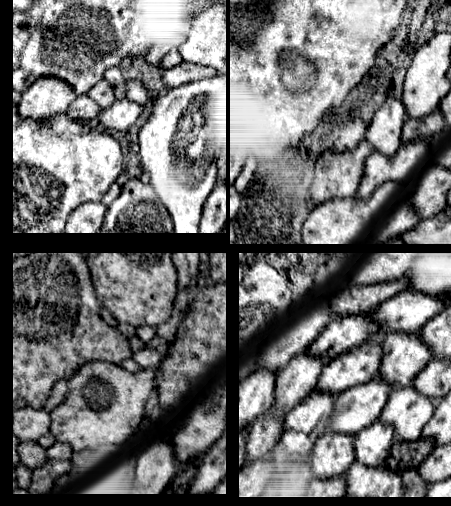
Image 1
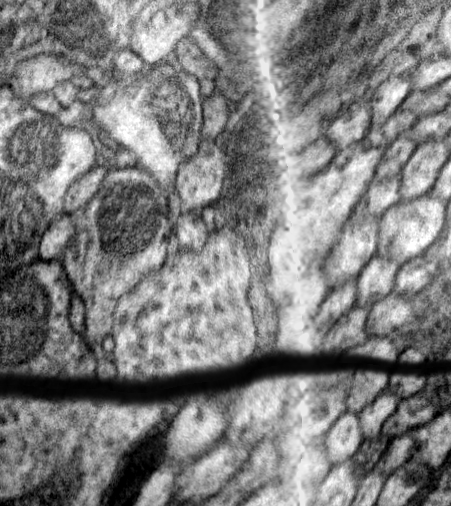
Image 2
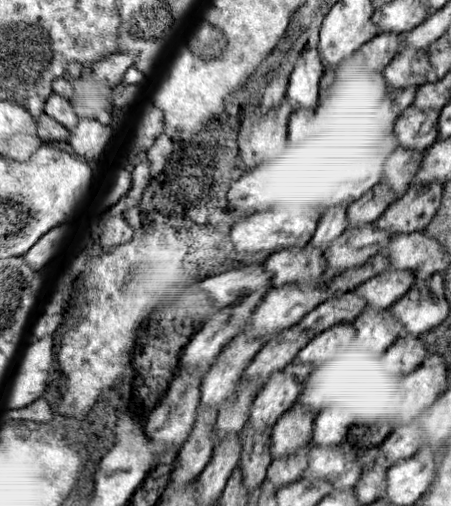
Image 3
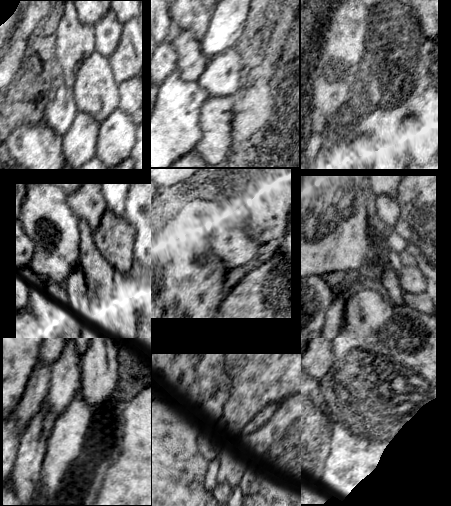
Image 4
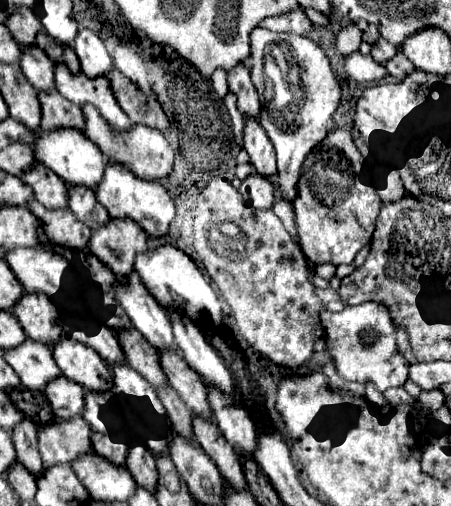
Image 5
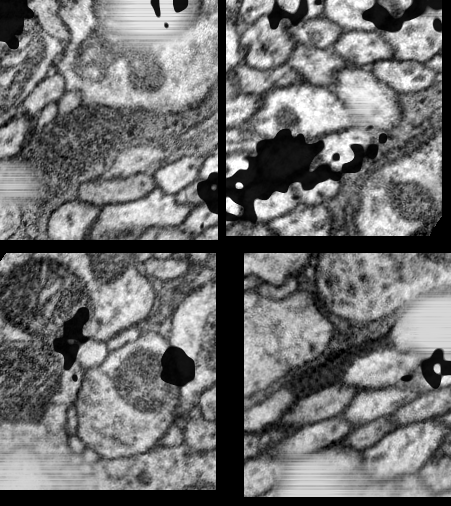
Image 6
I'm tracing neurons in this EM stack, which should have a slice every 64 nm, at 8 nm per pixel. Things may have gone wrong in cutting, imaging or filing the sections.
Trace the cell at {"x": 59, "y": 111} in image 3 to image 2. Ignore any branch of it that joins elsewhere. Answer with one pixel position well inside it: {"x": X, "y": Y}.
{"x": 65, "y": 92}

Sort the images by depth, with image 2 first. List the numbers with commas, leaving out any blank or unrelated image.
2, 4, 6, 5, 1, 3

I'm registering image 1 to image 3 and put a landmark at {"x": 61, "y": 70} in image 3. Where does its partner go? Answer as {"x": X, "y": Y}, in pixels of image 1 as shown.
{"x": 115, "y": 59}

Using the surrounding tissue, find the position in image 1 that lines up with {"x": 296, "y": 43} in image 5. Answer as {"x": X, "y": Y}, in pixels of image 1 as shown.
{"x": 182, "y": 89}

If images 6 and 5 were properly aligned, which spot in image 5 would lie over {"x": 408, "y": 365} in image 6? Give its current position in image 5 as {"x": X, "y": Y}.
{"x": 191, "y": 351}

